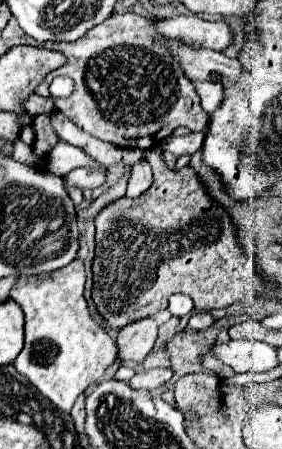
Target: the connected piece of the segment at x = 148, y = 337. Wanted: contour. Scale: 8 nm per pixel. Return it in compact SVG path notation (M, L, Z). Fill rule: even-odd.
M143 318L127 324L117 334L119 364L141 362L153 350L155 340L157 340L157 322L153 318Z

